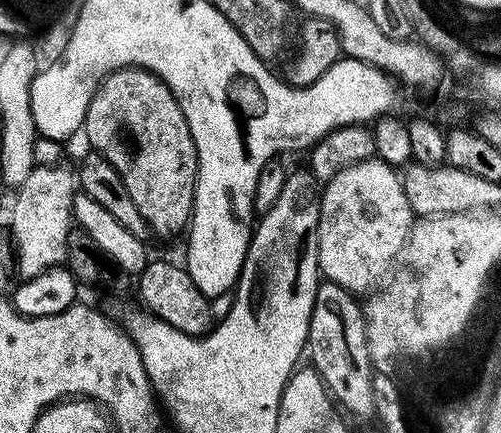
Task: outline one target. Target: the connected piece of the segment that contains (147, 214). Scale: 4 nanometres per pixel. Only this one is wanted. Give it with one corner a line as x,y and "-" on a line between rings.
125,67
121,71
112,71
110,75
106,75
101,80
97,91
93,94
91,105
85,114
85,126
83,135
89,138
89,143
94,152
102,155
111,166
119,173
119,177
125,186
125,193
131,202
135,205
135,209
139,209
139,213
143,217
146,228
150,232
154,231
157,235
177,235
186,230
193,213
193,194
195,193
195,185
197,184
197,150
195,149
195,141
191,137
191,129
187,129
187,121
183,117
183,113
179,109
179,105
175,101
175,97
171,93
169,86
163,82
157,75
153,75
150,71
146,71
139,67

